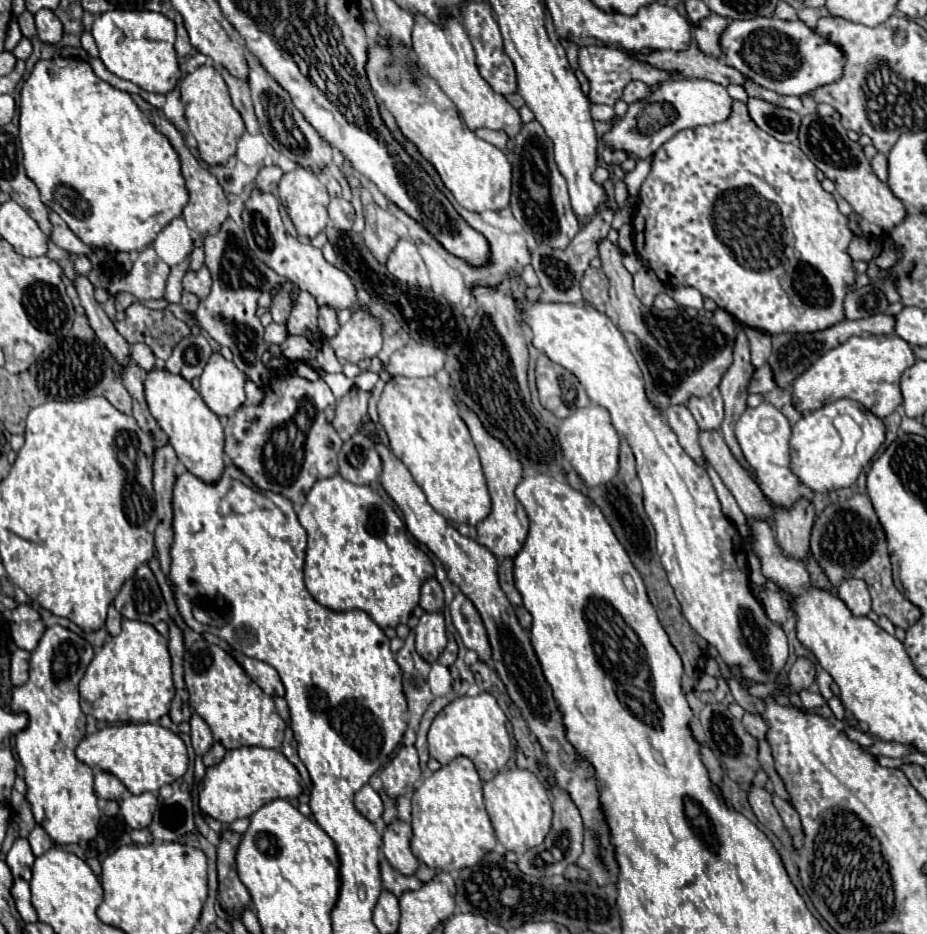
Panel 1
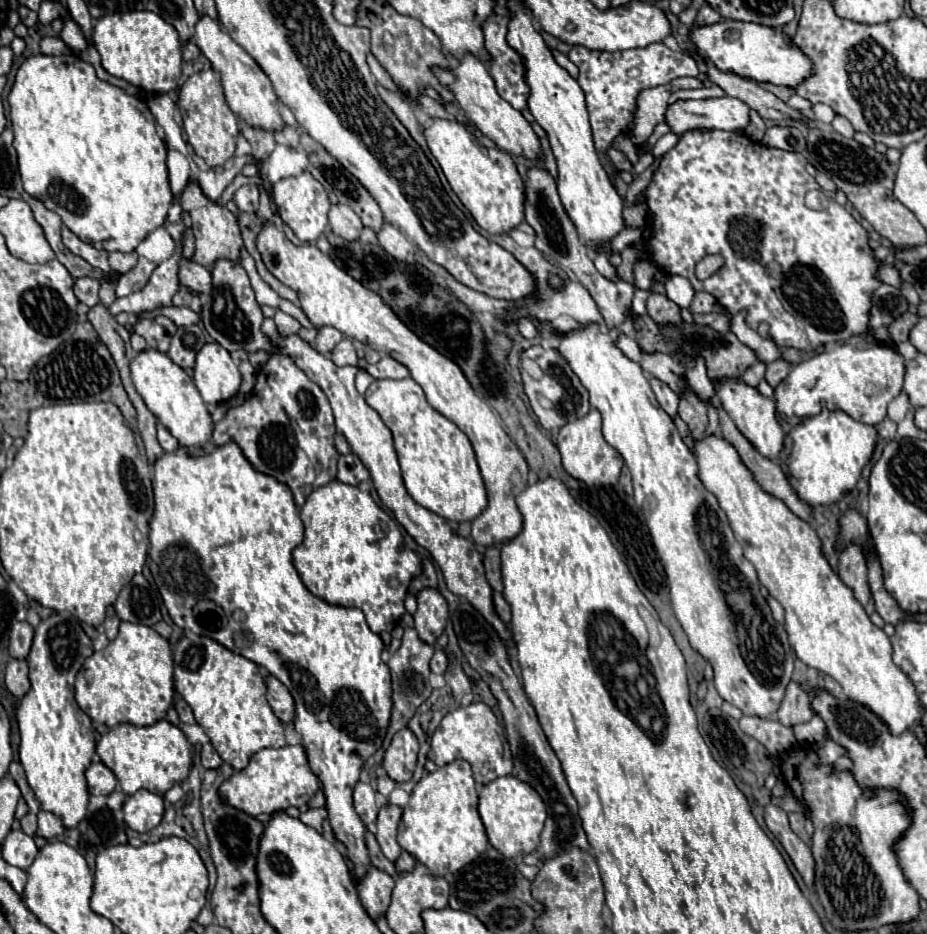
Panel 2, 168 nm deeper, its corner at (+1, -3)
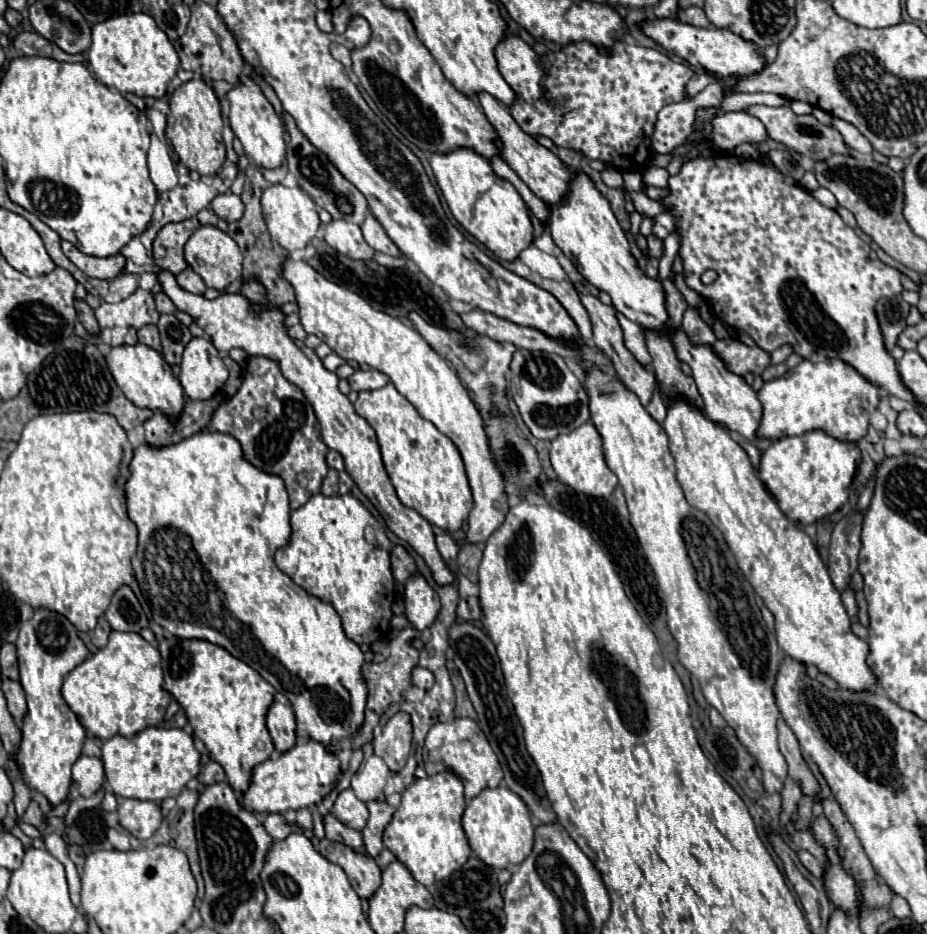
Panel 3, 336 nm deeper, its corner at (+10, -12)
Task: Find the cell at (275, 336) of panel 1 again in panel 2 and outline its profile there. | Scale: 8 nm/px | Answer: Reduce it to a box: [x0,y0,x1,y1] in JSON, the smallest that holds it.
[274,310,302,336]

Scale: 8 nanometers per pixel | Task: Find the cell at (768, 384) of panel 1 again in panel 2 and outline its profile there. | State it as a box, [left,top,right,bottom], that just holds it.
[766,360,792,386]

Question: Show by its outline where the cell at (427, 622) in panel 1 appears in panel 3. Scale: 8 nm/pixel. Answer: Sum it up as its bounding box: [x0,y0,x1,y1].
[405,575,439,631]

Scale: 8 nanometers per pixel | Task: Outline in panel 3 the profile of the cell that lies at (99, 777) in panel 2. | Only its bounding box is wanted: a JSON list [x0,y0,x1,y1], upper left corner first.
[73,755,105,797]

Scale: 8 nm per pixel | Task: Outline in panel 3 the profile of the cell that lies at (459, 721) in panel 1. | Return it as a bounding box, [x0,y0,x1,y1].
[423,717,503,799]

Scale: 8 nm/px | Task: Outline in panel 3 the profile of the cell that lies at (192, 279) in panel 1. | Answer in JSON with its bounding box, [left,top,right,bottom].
[177,267,207,295]

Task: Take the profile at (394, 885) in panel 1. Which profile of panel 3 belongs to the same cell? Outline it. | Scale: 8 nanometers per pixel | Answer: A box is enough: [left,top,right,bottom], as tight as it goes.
[325,815,365,851]

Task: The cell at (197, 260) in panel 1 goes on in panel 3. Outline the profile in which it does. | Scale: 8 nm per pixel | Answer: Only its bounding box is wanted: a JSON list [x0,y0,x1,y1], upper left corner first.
[153,207,219,275]

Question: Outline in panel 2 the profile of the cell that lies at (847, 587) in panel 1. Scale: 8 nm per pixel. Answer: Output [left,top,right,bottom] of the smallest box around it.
[838,542,870,606]

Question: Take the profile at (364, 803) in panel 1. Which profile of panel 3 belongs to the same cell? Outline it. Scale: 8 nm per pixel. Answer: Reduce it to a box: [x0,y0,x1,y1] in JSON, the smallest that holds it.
[331,789,367,831]

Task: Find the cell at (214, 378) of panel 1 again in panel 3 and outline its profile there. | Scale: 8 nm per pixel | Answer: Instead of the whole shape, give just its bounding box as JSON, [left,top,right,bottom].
[179,337,229,401]

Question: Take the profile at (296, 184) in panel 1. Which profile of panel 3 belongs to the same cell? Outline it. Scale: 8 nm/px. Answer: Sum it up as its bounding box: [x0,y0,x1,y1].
[261,185,321,251]

